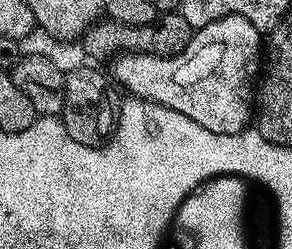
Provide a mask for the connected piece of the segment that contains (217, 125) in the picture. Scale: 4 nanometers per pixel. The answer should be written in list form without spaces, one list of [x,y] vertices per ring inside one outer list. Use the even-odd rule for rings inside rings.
[[[222,16],[216,22],[197,29],[191,35],[188,46],[175,56],[150,56],[147,52],[122,54],[113,61],[114,76],[127,88],[131,97],[150,100],[153,104],[163,104],[176,110],[192,122],[212,130],[217,136],[231,136],[247,131],[252,120],[252,105],[256,100],[255,80],[260,72],[260,30],[248,22],[248,18]]]

